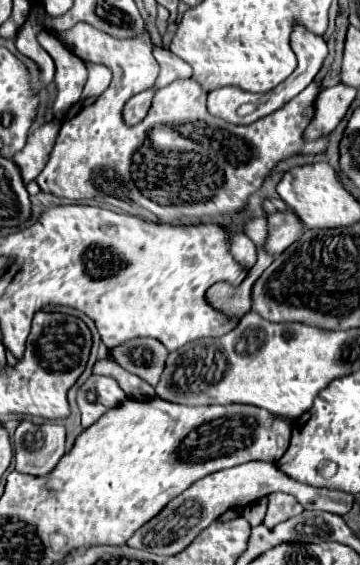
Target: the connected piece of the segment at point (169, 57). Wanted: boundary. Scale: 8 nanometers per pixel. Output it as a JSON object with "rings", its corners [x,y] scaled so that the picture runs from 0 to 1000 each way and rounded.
{"rings":[[[450,80],[422,83],[433,90],[433,104],[444,112],[444,133],[439,140],[522,140],[533,136],[528,115],[511,104],[494,104],[472,87]]]}

